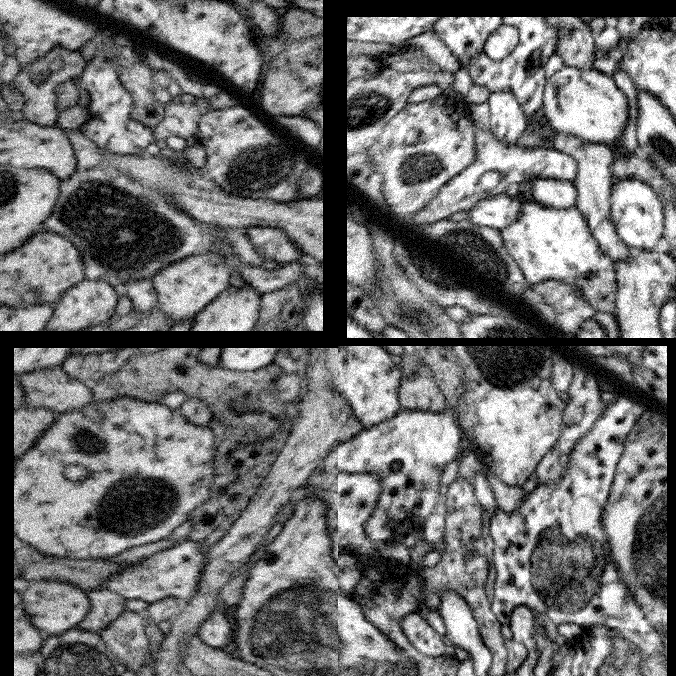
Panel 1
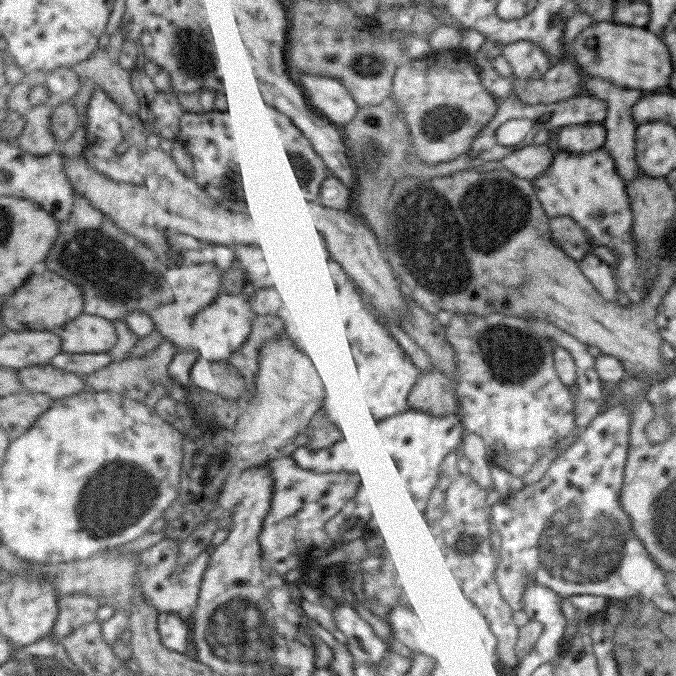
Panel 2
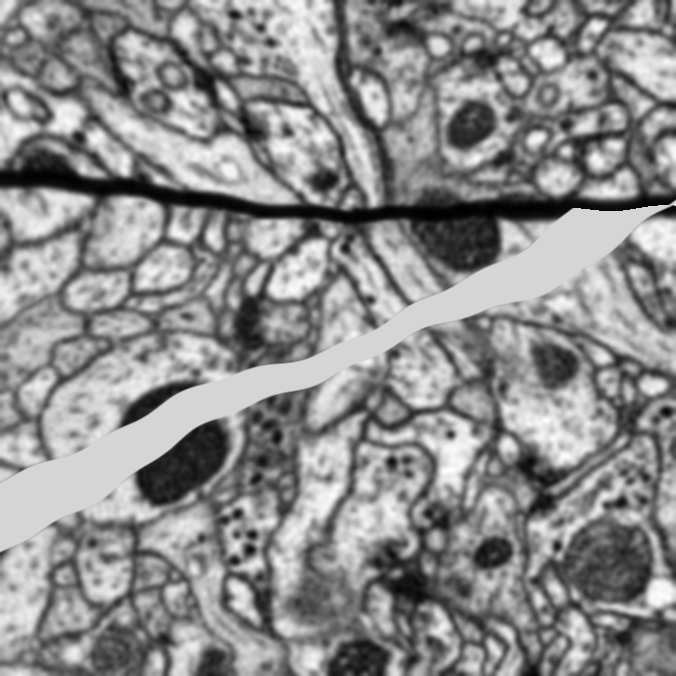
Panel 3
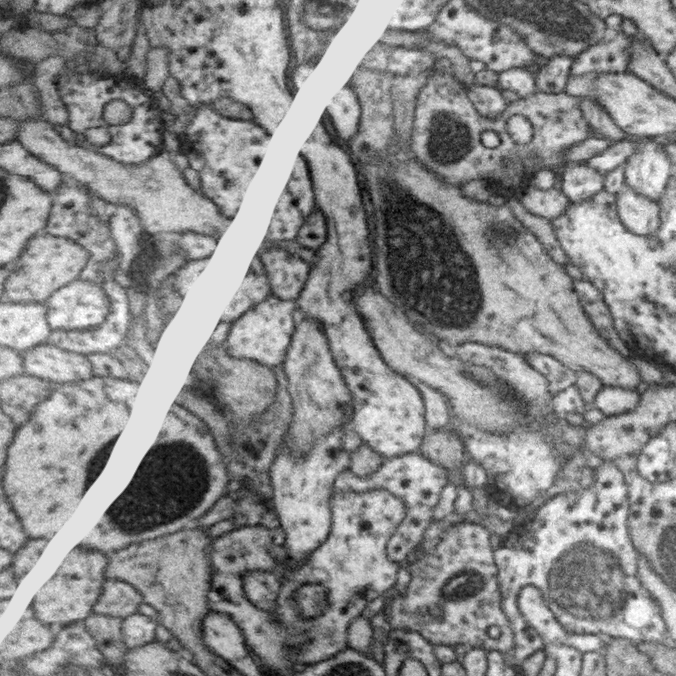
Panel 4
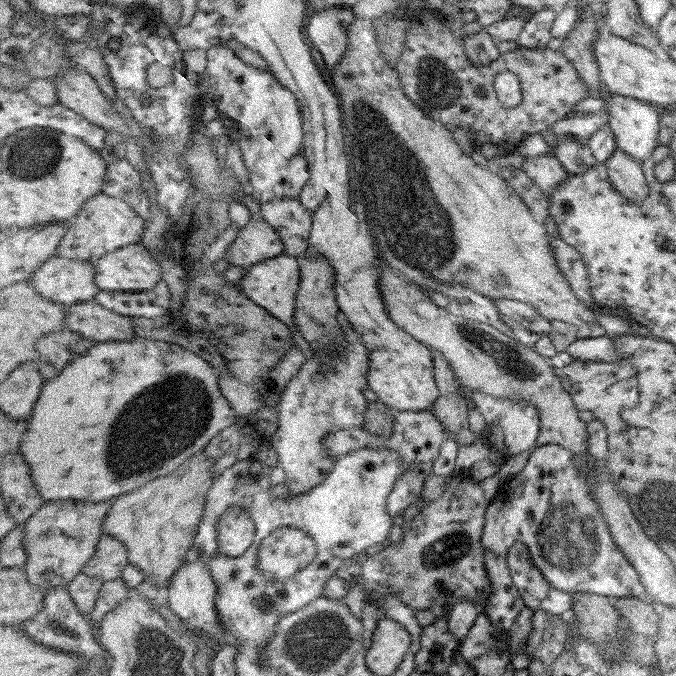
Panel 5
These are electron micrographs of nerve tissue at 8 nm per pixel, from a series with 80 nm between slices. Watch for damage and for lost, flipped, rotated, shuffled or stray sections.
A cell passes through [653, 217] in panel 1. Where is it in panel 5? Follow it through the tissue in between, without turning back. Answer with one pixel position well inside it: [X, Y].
[635, 126]

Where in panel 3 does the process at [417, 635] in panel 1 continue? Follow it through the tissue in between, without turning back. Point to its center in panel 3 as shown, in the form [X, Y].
[432, 621]

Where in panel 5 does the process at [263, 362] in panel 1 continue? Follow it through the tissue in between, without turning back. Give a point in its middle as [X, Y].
[273, 286]

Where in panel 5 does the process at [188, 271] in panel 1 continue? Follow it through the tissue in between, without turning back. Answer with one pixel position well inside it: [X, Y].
[259, 240]

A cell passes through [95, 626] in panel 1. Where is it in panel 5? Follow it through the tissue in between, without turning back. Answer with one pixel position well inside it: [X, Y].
[111, 559]

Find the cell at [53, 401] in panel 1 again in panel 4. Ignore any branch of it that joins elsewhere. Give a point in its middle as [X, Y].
[53, 363]

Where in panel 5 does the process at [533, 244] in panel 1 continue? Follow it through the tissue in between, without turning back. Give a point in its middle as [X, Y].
[656, 266]

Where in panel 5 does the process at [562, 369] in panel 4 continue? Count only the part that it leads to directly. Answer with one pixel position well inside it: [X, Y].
[529, 326]

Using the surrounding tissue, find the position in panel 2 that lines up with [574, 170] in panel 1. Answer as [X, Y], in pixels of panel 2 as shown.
[603, 112]

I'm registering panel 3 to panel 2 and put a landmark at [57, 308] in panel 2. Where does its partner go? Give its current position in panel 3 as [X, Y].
[134, 240]

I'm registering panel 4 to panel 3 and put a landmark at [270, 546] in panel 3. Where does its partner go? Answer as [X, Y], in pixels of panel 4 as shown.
[257, 587]

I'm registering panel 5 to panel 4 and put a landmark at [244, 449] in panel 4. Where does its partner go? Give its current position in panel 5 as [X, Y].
[250, 387]

